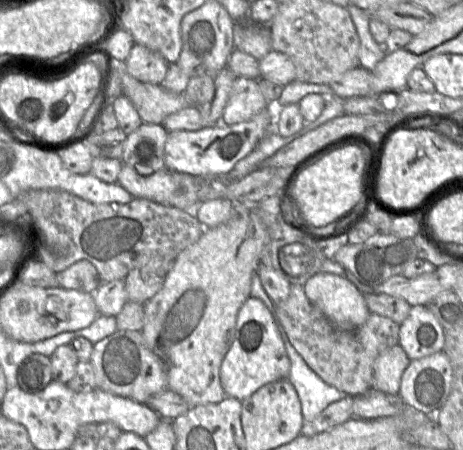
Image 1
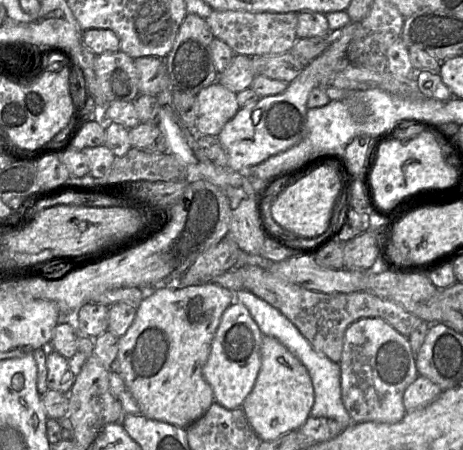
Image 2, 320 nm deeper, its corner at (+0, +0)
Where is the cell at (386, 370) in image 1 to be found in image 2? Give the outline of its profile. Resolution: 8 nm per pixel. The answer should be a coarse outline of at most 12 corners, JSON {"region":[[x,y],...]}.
{"region":[[381,318],[346,329],[339,362],[353,423],[398,423],[418,377]]}

